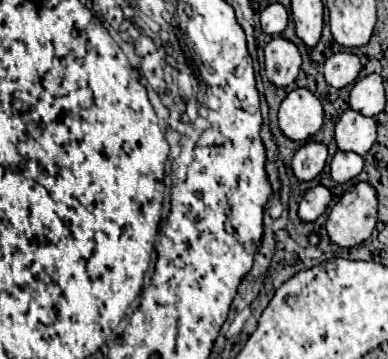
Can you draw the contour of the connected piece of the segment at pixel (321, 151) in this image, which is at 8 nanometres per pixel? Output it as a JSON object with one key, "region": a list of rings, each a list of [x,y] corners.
{"region":[[[306,142],[292,158],[292,172],[302,182],[314,180],[322,172],[326,158],[328,158],[328,150],[324,144]]]}

